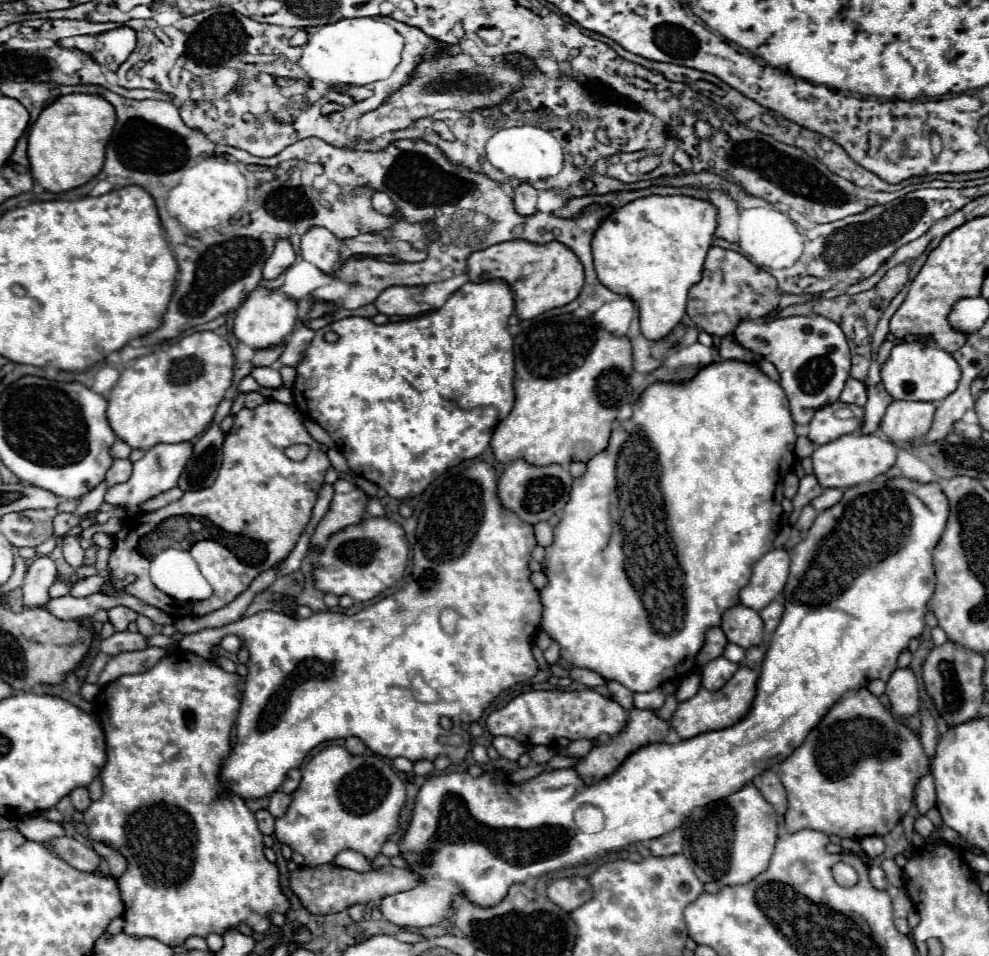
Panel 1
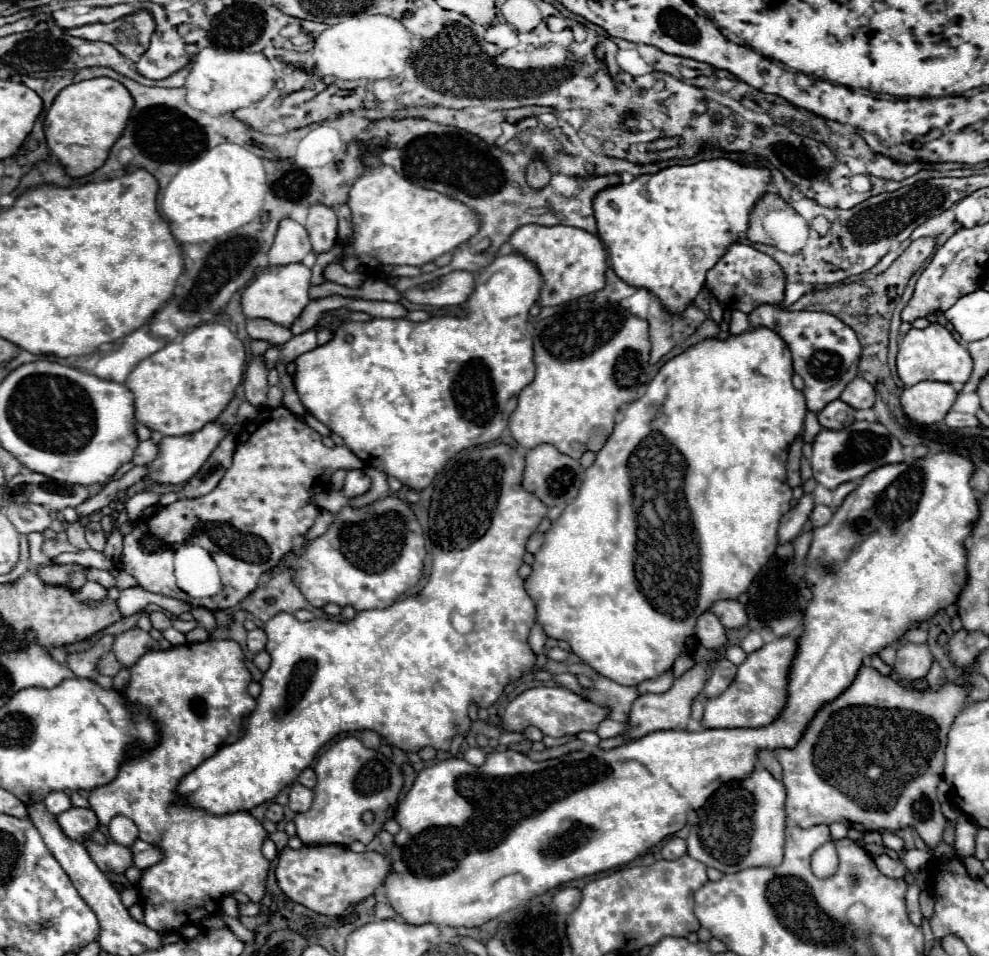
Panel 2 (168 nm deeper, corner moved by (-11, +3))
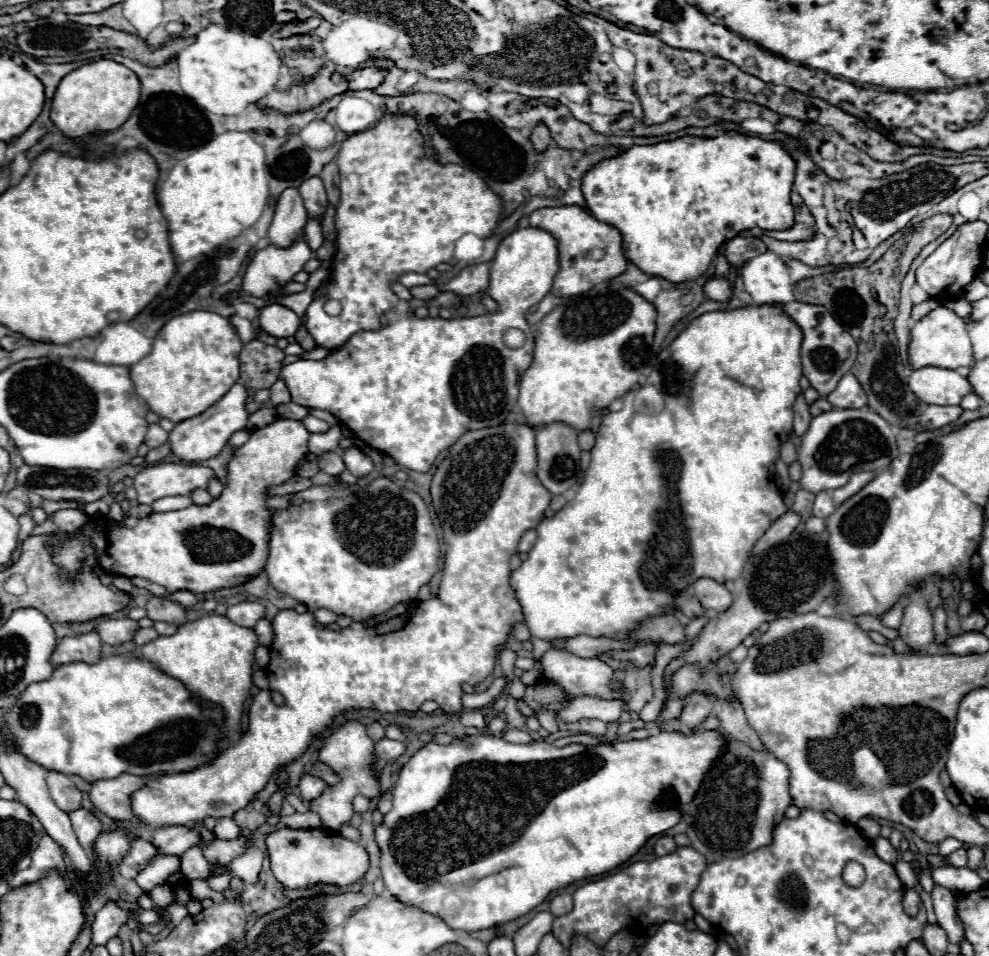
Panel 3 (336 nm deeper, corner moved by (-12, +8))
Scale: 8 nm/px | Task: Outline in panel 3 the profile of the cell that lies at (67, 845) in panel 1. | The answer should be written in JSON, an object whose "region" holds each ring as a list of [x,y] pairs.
{"region":[[[132,839],[130,843],[130,849],[128,853],[122,857],[122,861],[118,863],[118,873],[122,877],[128,877],[128,879],[134,879],[138,875],[138,871],[156,855],[156,849],[150,841],[144,841],[144,839]]]}

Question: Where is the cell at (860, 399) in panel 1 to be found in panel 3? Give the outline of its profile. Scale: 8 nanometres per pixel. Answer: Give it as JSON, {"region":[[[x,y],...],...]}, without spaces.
{"region":[[[846,373],[840,379],[838,387],[826,399],[838,409],[846,409],[846,407],[860,409],[860,407],[866,407],[866,403],[868,403],[862,385],[858,383],[858,379],[852,373]]]}

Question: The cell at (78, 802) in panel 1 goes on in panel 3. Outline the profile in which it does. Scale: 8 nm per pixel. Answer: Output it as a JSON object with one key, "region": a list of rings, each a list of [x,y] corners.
{"region":[[[76,809],[70,813],[70,821],[72,821],[72,827],[76,831],[76,837],[80,841],[80,845],[92,855],[96,857],[96,849],[94,849],[94,843],[98,839],[98,835],[102,833],[102,821],[88,809]]]}

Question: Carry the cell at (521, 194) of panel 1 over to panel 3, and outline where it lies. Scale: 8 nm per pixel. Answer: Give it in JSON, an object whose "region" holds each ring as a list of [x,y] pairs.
{"region":[[[536,125],[530,133],[530,141],[536,149],[536,153],[544,153],[544,149],[548,149],[552,145],[552,137],[550,137],[550,131],[546,125]]]}

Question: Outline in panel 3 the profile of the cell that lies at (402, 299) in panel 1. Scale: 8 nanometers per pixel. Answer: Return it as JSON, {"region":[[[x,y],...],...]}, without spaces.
{"region":[[[488,263],[468,265],[456,277],[452,277],[448,283],[444,283],[442,291],[450,291],[450,293],[456,293],[460,297],[468,297],[468,295],[486,291],[488,281],[490,281]]]}

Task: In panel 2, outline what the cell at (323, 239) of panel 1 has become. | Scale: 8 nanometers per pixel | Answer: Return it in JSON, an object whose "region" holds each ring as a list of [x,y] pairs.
{"region":[[[311,204],[305,228],[309,232],[311,246],[313,246],[315,254],[327,252],[327,250],[331,250],[335,246],[335,240],[337,240],[337,216],[335,216],[335,210],[331,206]]]}

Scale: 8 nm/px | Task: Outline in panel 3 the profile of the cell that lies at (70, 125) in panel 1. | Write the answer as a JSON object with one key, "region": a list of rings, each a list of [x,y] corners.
{"region":[[[100,59],[94,63],[86,63],[80,69],[68,73],[52,99],[50,119],[60,129],[64,137],[70,137],[78,143],[88,141],[94,133],[116,131],[138,105],[140,99],[140,81],[138,77],[124,65]]]}

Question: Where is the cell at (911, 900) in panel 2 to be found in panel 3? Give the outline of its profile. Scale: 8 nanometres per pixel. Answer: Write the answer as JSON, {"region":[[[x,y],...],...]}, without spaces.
{"region":[[[906,889],[906,895],[904,895],[904,911],[908,915],[916,915],[918,913],[918,907],[920,907],[920,895],[916,889]]]}

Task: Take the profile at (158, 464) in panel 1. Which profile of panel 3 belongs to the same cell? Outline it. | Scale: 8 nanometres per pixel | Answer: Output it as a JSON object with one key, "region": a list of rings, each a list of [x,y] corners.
{"region":[[[236,383],[236,385],[232,385],[232,389],[220,401],[216,401],[212,407],[208,407],[202,415],[196,415],[188,421],[178,423],[168,435],[172,455],[178,457],[184,463],[202,463],[206,459],[216,457],[224,449],[224,445],[228,443],[232,433],[246,429],[246,423],[248,423],[246,397],[248,397],[246,387]]]}

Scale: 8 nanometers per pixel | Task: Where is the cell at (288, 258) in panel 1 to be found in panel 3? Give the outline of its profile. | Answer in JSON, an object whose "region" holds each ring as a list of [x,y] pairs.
{"region":[[[286,189],[276,205],[274,221],[268,229],[268,239],[280,249],[292,247],[302,235],[308,223],[308,213],[304,209],[298,189]]]}

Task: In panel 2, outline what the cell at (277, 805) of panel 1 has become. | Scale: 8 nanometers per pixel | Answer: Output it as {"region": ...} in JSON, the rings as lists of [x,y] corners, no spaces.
{"region":[[[293,784],[289,792],[289,808],[293,812],[307,812],[313,804],[313,790],[305,788],[303,784]]]}

